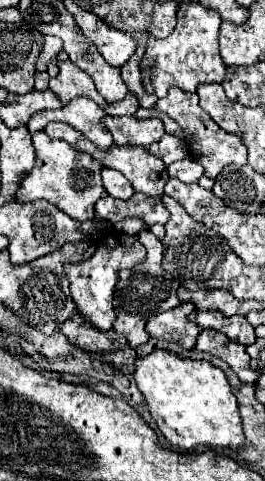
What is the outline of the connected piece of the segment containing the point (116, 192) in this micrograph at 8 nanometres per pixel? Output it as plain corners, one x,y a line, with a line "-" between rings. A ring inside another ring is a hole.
101,169
101,179
103,179
103,187
111,197
121,197
121,199
129,199
135,191
131,187
131,183
115,169

